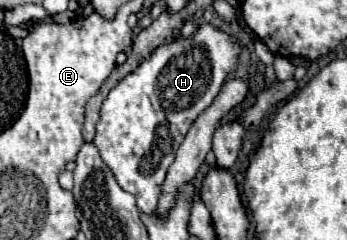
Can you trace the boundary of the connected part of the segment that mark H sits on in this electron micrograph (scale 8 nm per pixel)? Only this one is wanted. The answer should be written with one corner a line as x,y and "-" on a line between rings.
202,24
190,38
174,38
170,44
158,46
148,60
144,60
134,72
122,78
106,96
100,110
100,122
96,124
94,146
118,180
120,188
136,196
136,204
142,212
150,214
156,208
160,184
164,182
168,166
174,162
178,146
182,144
194,120
214,102
228,74
236,70
242,48
244,46
238,38
232,38
216,26

